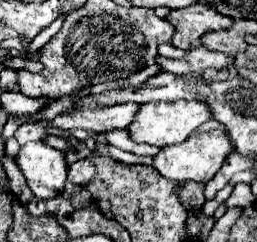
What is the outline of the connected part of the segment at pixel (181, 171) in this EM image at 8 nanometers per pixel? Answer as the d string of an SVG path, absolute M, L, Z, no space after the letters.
M216 128L216 130L192 134L188 140L176 144L176 146L162 148L158 154L152 156L152 168L156 168L158 174L162 174L164 178L170 178L170 180L208 182L218 172L218 168L222 166L224 158L230 152L232 152L232 146L230 146L228 134L224 130L220 130L220 128Z

